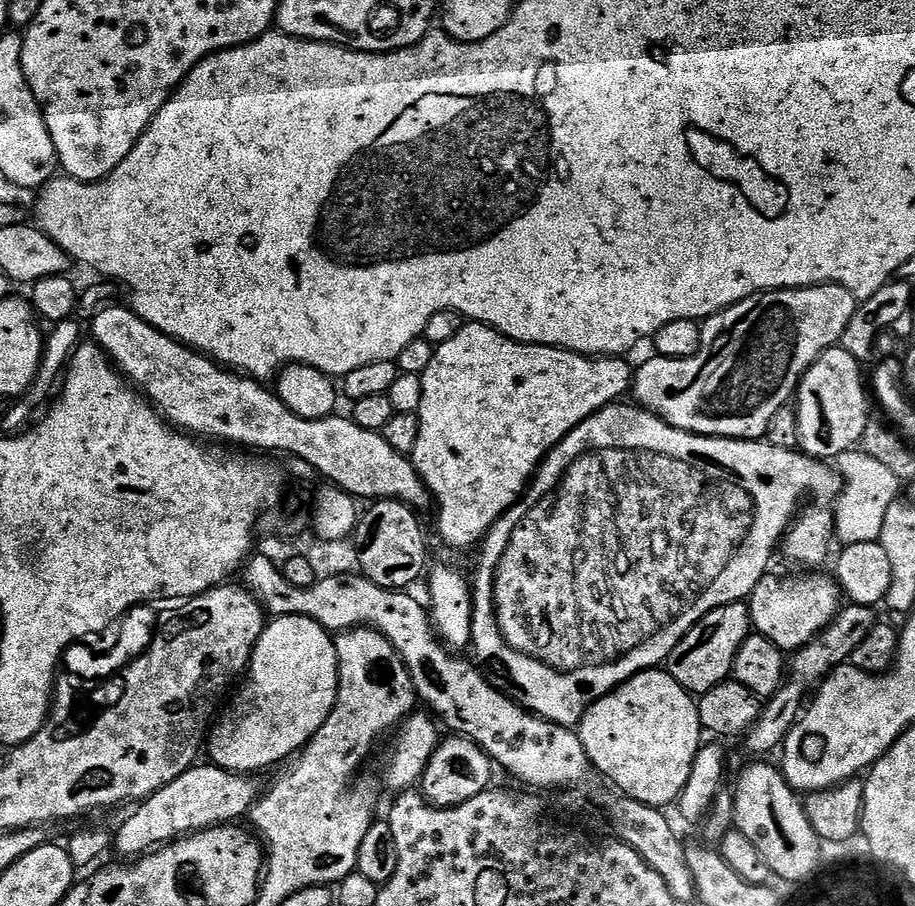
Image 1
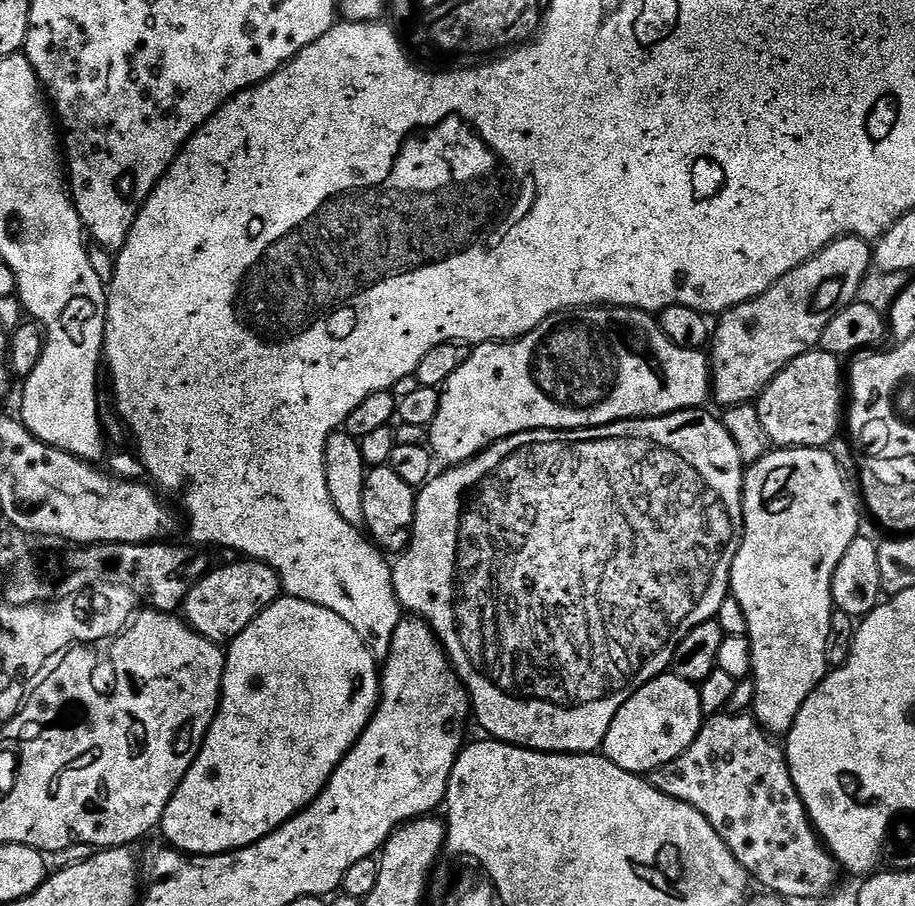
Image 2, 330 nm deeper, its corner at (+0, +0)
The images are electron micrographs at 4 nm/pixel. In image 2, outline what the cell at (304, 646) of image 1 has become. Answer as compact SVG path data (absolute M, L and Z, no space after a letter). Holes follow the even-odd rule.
M287 594L281 595L269 608L262 610L246 630L242 630L226 648L224 658L224 681L220 687L220 708L216 717L212 719L210 730L206 734L204 744L196 760L190 766L186 778L178 786L178 790L172 796L171 807L176 808L176 824L180 828L163 829L164 836L171 847L187 852L190 856L217 856L223 852L233 852L236 848L245 848L254 842L258 842L263 836L271 834L278 826L282 826L296 816L305 806L313 804L318 794L326 785L328 779L334 774L334 770L342 762L342 758L358 742L358 738L366 730L366 726L376 713L376 705L380 703L380 674L378 661L372 655L372 651L358 638L358 630L350 626L334 610L326 610L314 602L299 600Z

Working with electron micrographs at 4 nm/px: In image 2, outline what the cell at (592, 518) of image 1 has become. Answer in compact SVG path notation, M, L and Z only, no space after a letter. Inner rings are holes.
M687 408L681 412L672 412L668 416L653 416L647 420L619 420L616 424L607 424L601 428L577 428L575 432L523 432L522 434L514 434L505 440L494 442L484 452L480 452L473 460L467 460L465 464L448 466L443 469L444 473L433 475L432 479L419 489L416 498L416 517L412 523L412 538L408 542L407 548L399 553L398 559L395 561L392 570L392 581L394 582L394 590L396 598L401 605L409 613L415 614L421 620L425 620L434 630L434 634L440 639L444 646L448 658L452 662L453 668L456 669L457 676L464 683L464 689L468 692L471 711L474 713L474 720L485 728L489 737L503 740L505 744L519 744L521 748L534 748L538 752L558 752L561 754L596 754L604 747L604 739L610 730L610 722L614 722L614 714L618 714L618 710L623 706L632 695L646 682L650 682L655 676L665 675L669 671L672 659L674 658L674 650L678 646L678 642L682 638L686 638L686 634L690 634L690 630L694 630L694 626L698 626L702 622L716 618L719 614L719 608L730 595L730 585L732 583L732 567L734 566L734 558L740 549L740 542L744 539L744 473L746 466L742 462L742 458L738 454L738 446L734 446L734 438L730 438L730 434L726 434L723 419L714 417L708 413L708 410L698 408ZM658 444L660 450L664 452L664 446L668 446L670 450L674 450L674 458L676 452L680 452L680 456L687 457L687 460L696 464L696 468L700 468L700 472L704 472L706 476L706 492L710 492L716 500L714 508L712 508L712 520L706 520L708 526L706 528L698 528L698 532L662 532L662 528L656 528L658 524L658 516L648 516L648 504L658 504L658 496L650 496L656 494L654 488L660 486L660 470L664 472L664 468L660 468L660 458L662 458L662 466L664 466L664 456L658 454ZM496 460L504 460L496 468ZM477 660L477 661L476 661Z

